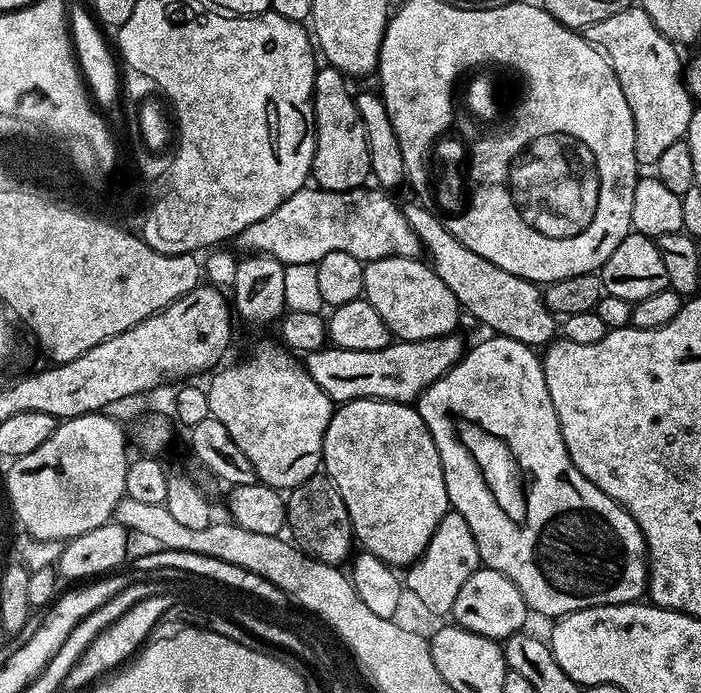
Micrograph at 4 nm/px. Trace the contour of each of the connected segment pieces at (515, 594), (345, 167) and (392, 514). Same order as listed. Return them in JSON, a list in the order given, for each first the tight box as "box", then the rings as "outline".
[{"box":[450,566,530,642],"outline":[[[481,566],[474,574],[470,574],[470,578],[466,578],[466,586],[462,586],[458,598],[454,598],[450,616],[457,628],[465,628],[474,634],[503,642],[527,625],[524,623],[530,617],[530,609],[522,598],[522,590],[518,590],[518,586],[514,586],[506,574]]]},{"box":[310,67,372,192],"outline":[[[317,67],[312,91],[316,141],[310,176],[315,187],[335,192],[367,185],[372,175],[366,126],[362,126],[362,114],[356,105],[353,89],[348,89],[347,84],[350,84],[349,77],[337,68]]]},{"box":[322,400,450,568],"outline":[[[351,400],[339,405],[326,426],[322,468],[346,502],[353,537],[364,543],[363,551],[392,567],[406,568],[418,560],[434,538],[438,522],[450,511],[438,446],[434,446],[434,438],[415,407],[389,400]]]}]

